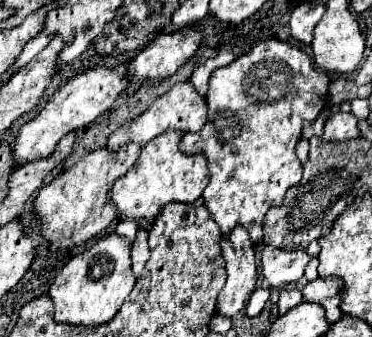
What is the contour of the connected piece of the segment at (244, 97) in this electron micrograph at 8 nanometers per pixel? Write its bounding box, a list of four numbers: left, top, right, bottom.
[181,39,329,245]

